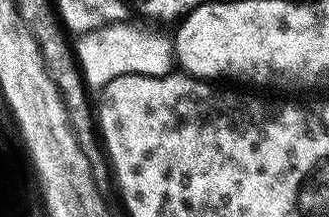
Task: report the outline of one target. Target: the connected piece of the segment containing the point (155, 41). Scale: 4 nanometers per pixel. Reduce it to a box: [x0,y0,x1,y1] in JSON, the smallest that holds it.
[75,21,175,91]

